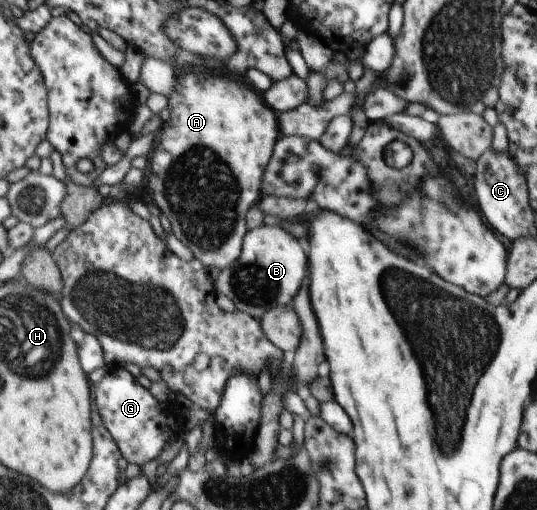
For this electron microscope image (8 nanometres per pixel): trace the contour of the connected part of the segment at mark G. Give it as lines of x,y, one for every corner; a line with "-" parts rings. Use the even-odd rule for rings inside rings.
129,370
109,372
97,388
97,408
102,424
111,432
128,463
139,466
155,460
165,450
167,442
173,436
183,433
187,411
177,403
169,400
161,402

